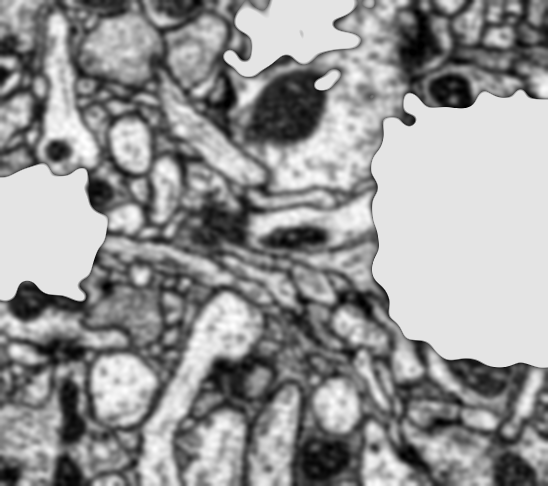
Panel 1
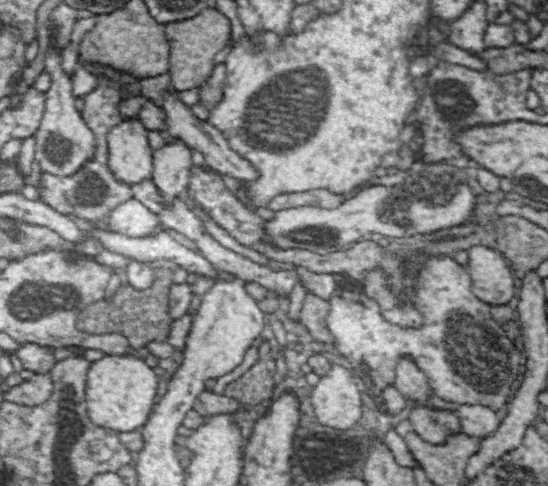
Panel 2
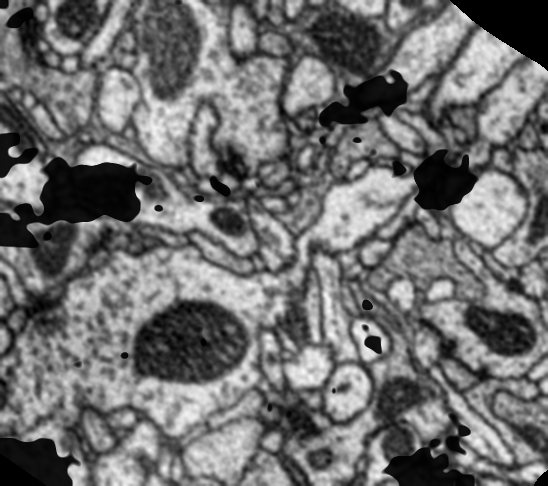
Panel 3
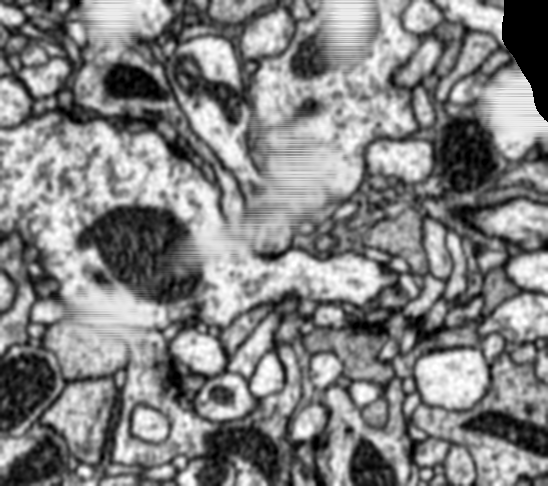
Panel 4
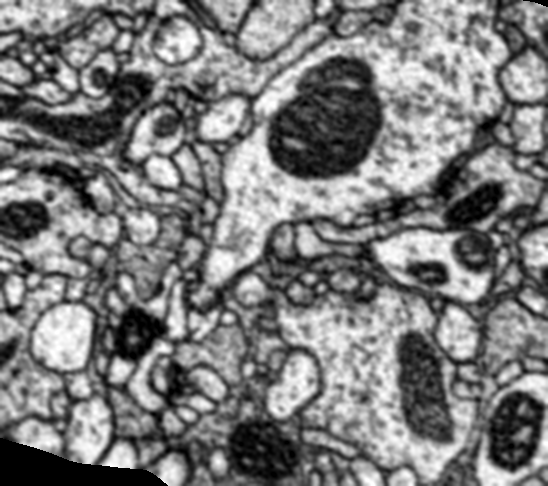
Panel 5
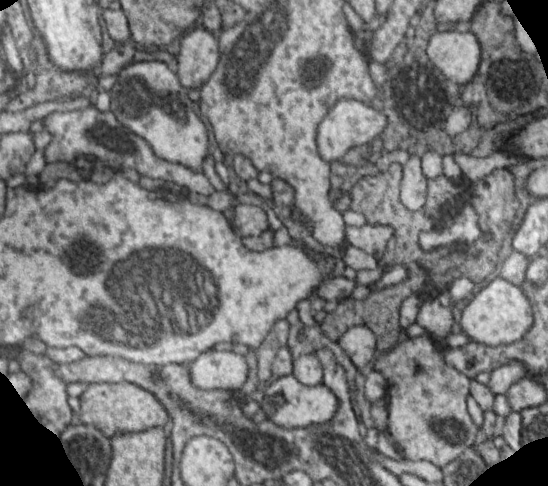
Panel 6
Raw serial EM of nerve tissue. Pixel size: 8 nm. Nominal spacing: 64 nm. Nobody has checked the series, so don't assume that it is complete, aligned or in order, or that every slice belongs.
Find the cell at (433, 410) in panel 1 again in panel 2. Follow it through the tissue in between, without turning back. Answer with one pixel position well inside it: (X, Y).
(433, 425)

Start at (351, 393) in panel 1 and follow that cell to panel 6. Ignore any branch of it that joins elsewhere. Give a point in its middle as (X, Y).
(349, 123)

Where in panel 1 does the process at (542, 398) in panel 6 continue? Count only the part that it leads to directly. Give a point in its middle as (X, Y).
(35, 393)

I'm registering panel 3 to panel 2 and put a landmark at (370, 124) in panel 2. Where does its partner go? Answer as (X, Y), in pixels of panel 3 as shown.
(127, 286)

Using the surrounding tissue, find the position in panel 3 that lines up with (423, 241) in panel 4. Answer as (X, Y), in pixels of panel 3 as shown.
(376, 134)

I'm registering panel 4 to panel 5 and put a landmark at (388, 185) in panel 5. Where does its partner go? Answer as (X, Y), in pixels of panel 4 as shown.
(168, 171)

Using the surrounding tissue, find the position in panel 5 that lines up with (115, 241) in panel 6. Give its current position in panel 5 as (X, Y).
(393, 138)

